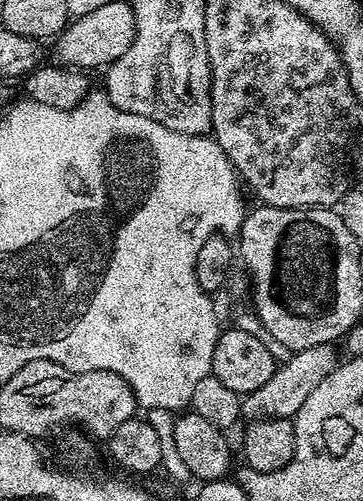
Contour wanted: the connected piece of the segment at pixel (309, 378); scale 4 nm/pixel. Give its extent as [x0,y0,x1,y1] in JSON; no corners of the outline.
[240,343,339,421]

